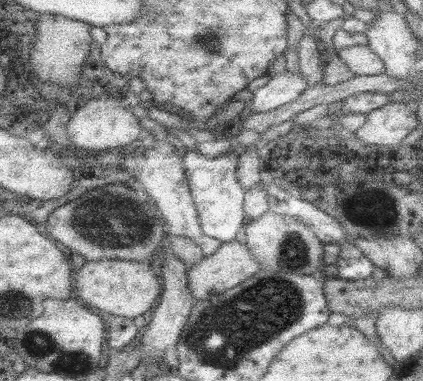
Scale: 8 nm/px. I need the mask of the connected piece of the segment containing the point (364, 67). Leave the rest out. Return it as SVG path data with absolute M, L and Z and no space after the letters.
M354 45L335 51L335 59L340 59L343 66L354 76L371 76L383 72L381 59L365 45Z

